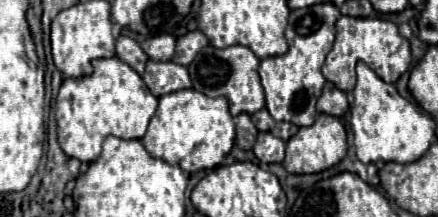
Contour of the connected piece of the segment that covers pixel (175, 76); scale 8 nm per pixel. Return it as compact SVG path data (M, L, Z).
M150 60L146 64L146 72L144 72L142 78L144 78L148 90L156 98L192 86L188 70L180 64L174 64L174 62L154 62L154 60Z

